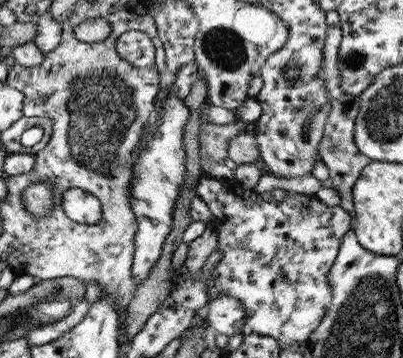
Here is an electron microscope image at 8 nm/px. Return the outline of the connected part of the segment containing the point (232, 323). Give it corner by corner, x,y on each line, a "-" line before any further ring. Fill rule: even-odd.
228,294
218,297
210,297
209,302
203,310
209,325
222,335
242,334
242,323
247,323
247,313
244,313
243,302

